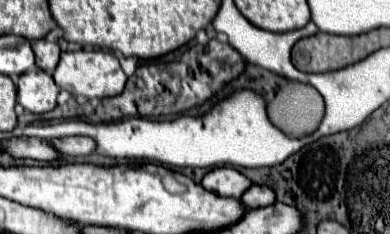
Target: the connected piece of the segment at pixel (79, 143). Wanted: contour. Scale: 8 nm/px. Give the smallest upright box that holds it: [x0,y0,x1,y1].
[52,137,96,157]

